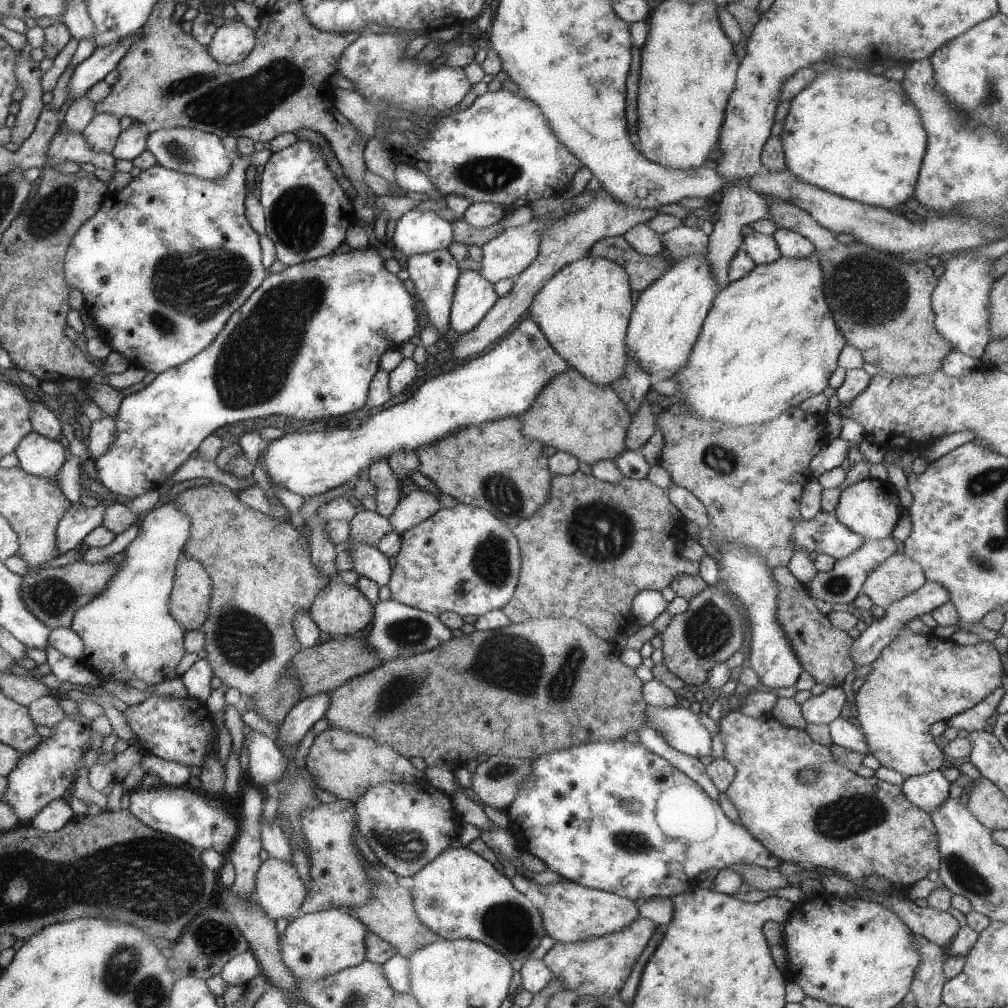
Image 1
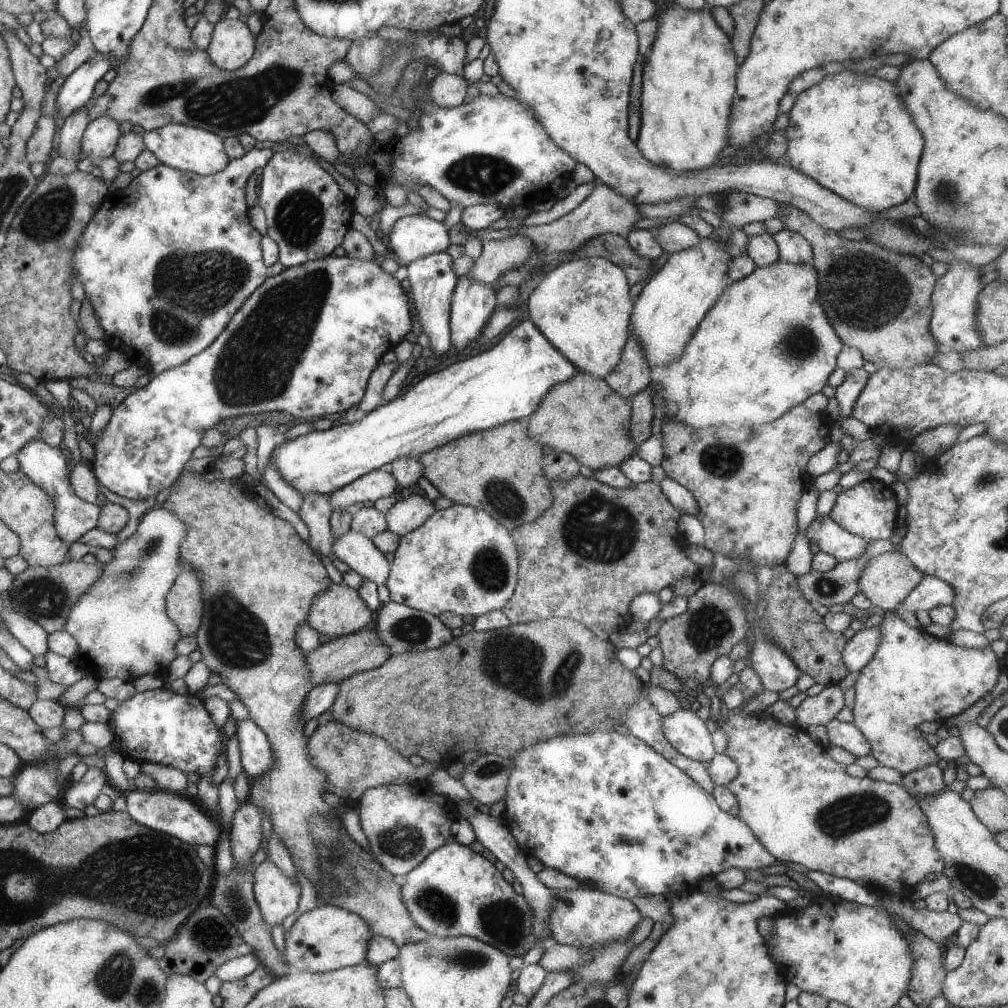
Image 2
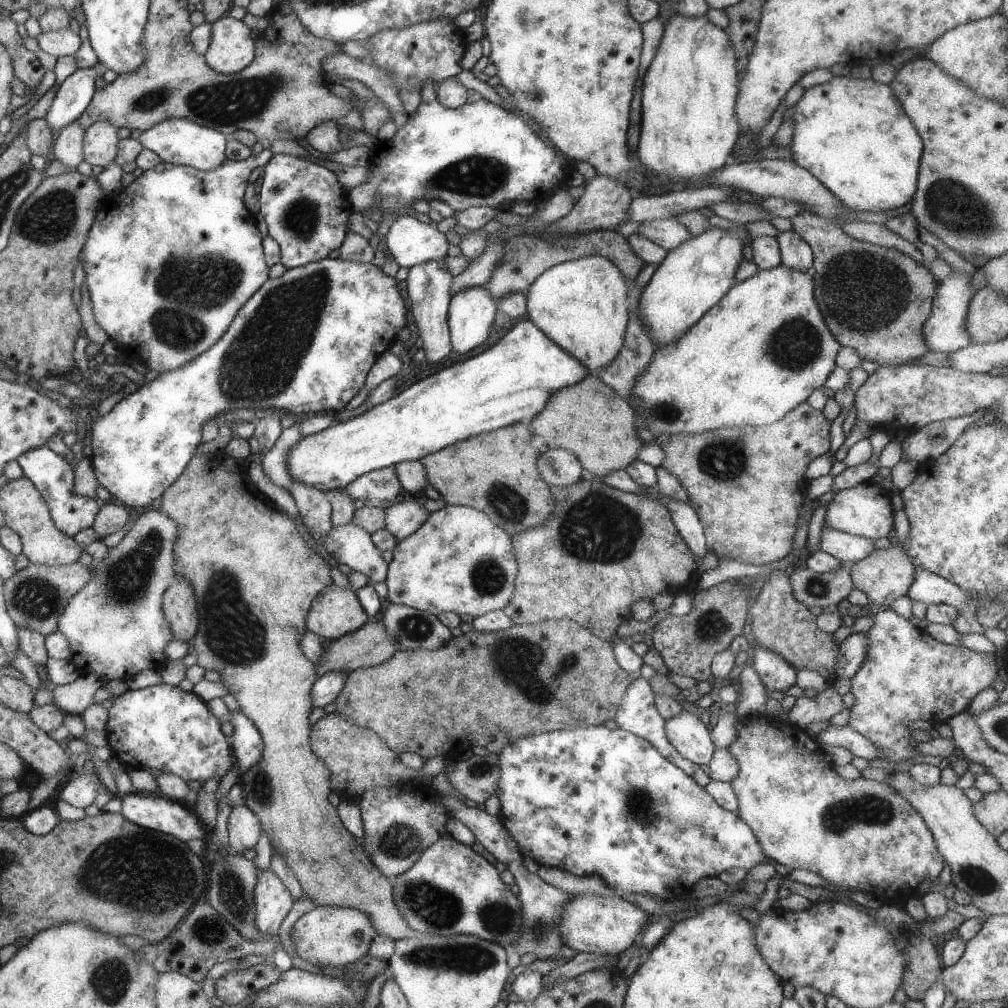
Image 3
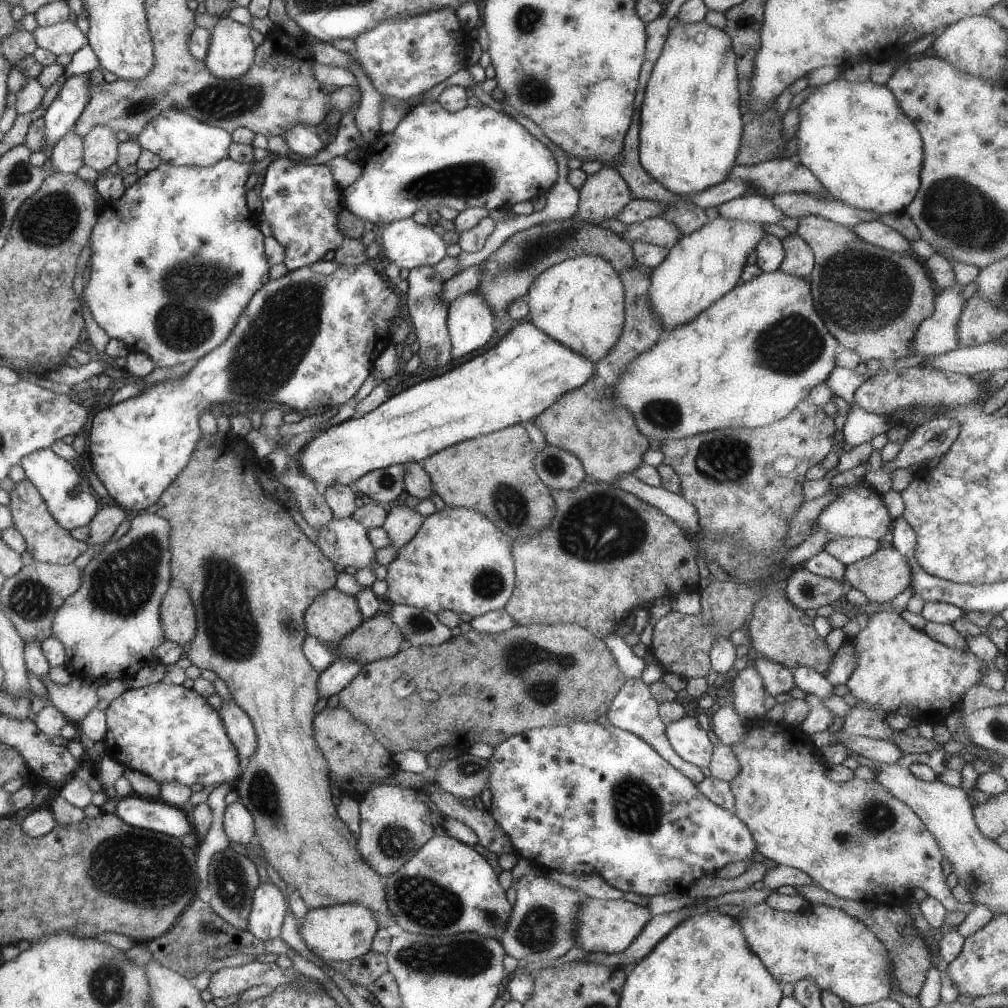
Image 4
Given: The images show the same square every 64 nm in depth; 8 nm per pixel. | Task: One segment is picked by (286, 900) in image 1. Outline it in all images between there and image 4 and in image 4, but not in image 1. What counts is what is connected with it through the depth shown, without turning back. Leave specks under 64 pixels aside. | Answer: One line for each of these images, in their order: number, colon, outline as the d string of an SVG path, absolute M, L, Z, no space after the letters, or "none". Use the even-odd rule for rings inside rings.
2: M263 860L261 864L253 866L253 876L253 894L263 924L267 928L281 926L281 920L295 910L299 888L293 886L293 882L283 876L281 870L269 860Z
3: M259 872L259 880L253 888L255 902L255 928L261 936L277 936L283 916L291 908L291 892L285 884L271 872Z
4: M259 884L251 898L251 912L247 916L247 932L259 942L279 938L279 926L285 914L283 894L273 884Z

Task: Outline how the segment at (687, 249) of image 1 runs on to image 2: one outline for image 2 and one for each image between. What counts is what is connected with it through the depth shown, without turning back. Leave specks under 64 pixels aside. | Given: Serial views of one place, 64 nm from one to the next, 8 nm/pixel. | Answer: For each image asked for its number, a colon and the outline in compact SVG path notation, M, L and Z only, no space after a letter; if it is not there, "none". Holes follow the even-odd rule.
2: M669 220L667 224L649 230L649 234L653 234L655 242L659 242L659 246L669 254L675 254L675 252L681 252L685 248L691 248L701 240L695 234L695 230L691 230L689 226L679 224L677 220L675 222Z

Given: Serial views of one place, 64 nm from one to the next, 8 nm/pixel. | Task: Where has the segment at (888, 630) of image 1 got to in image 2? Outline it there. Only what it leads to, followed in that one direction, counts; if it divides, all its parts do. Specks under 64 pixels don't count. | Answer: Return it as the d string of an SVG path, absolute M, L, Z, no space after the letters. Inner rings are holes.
M921 576L921 582L903 600L905 608L911 612L917 610L929 612L931 608L937 606L953 606L953 602L955 602L953 586L933 576ZM873 626L869 630L855 632L843 646L841 662L847 668L847 672L861 672L865 664L871 662L875 648L879 646L879 626Z

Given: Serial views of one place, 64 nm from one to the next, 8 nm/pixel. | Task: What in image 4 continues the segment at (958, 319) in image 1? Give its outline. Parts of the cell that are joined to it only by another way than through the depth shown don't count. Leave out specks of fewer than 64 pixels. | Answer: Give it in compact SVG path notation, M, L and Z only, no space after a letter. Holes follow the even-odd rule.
M957 284L937 294L933 314L919 324L913 340L909 342L909 356L931 358L953 352L959 346L955 326L965 304L959 296L959 290L961 286Z

